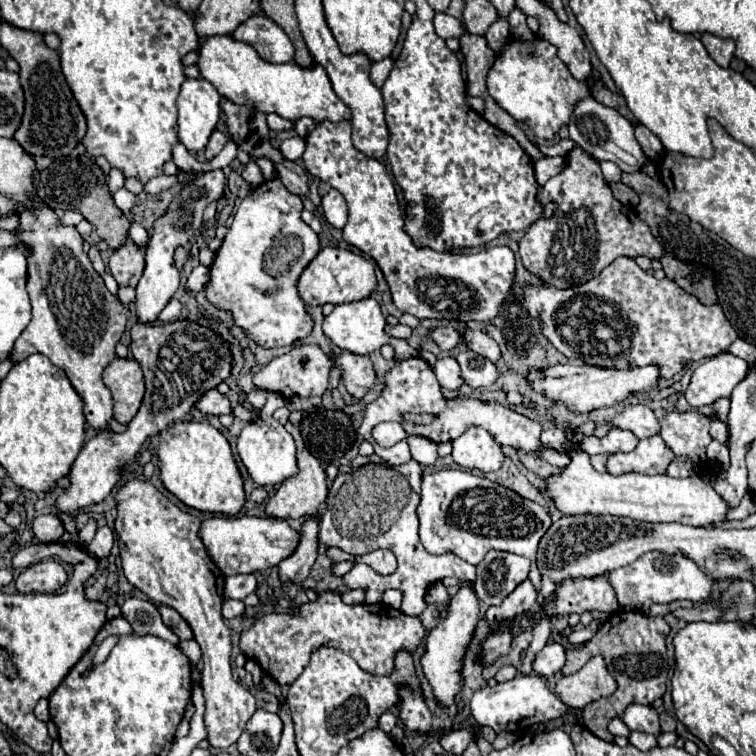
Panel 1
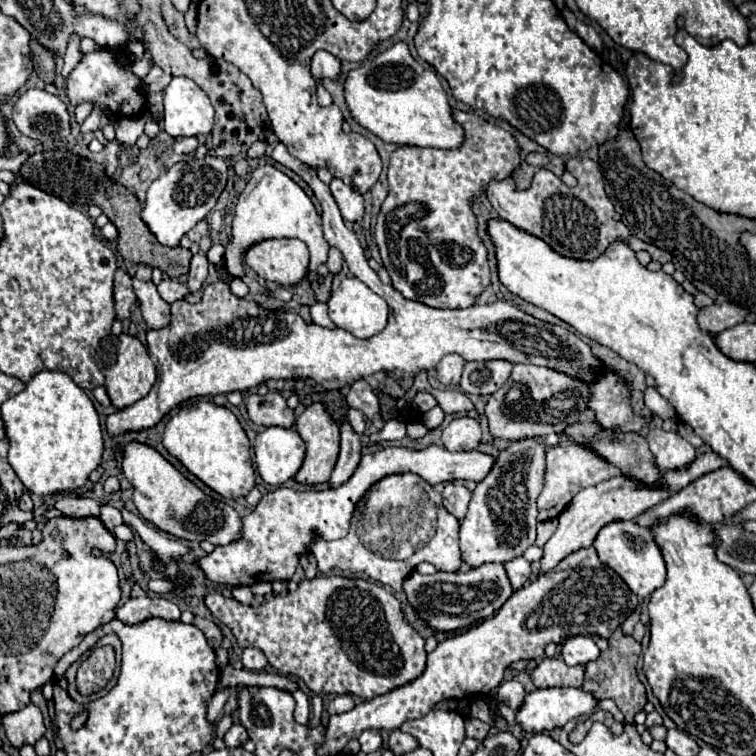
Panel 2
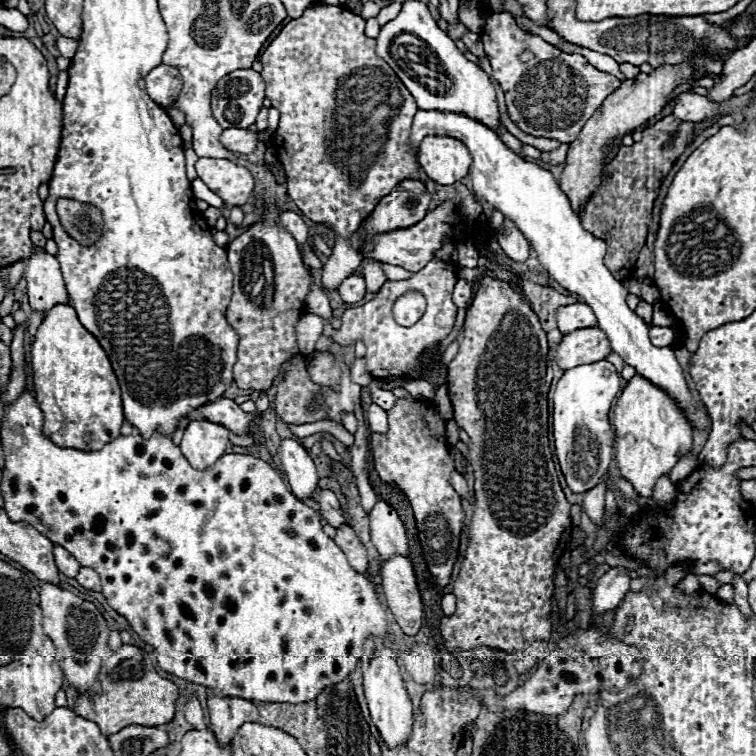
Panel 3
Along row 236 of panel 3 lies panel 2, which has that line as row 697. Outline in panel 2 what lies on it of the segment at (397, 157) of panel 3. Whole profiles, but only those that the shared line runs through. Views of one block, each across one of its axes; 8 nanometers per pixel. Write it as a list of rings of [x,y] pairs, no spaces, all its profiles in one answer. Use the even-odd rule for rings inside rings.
[[[342,694],[342,696],[336,696],[330,704],[328,704],[328,712],[330,714],[340,714],[340,712],[348,712],[356,706],[356,702],[352,700],[350,694]]]

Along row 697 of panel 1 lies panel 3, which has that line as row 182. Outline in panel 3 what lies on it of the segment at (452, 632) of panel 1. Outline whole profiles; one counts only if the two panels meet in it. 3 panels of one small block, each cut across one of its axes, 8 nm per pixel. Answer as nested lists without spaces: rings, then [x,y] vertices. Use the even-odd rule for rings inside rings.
[[[426,136],[418,146],[418,162],[436,184],[450,186],[460,182],[472,164],[468,148],[448,136]]]

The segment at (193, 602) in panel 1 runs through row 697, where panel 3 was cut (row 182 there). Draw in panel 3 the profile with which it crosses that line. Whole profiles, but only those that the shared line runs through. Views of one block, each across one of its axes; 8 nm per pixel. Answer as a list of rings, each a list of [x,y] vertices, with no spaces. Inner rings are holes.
[[[200,158],[196,162],[196,172],[204,184],[228,206],[242,206],[254,190],[252,174],[244,166],[230,160]]]

